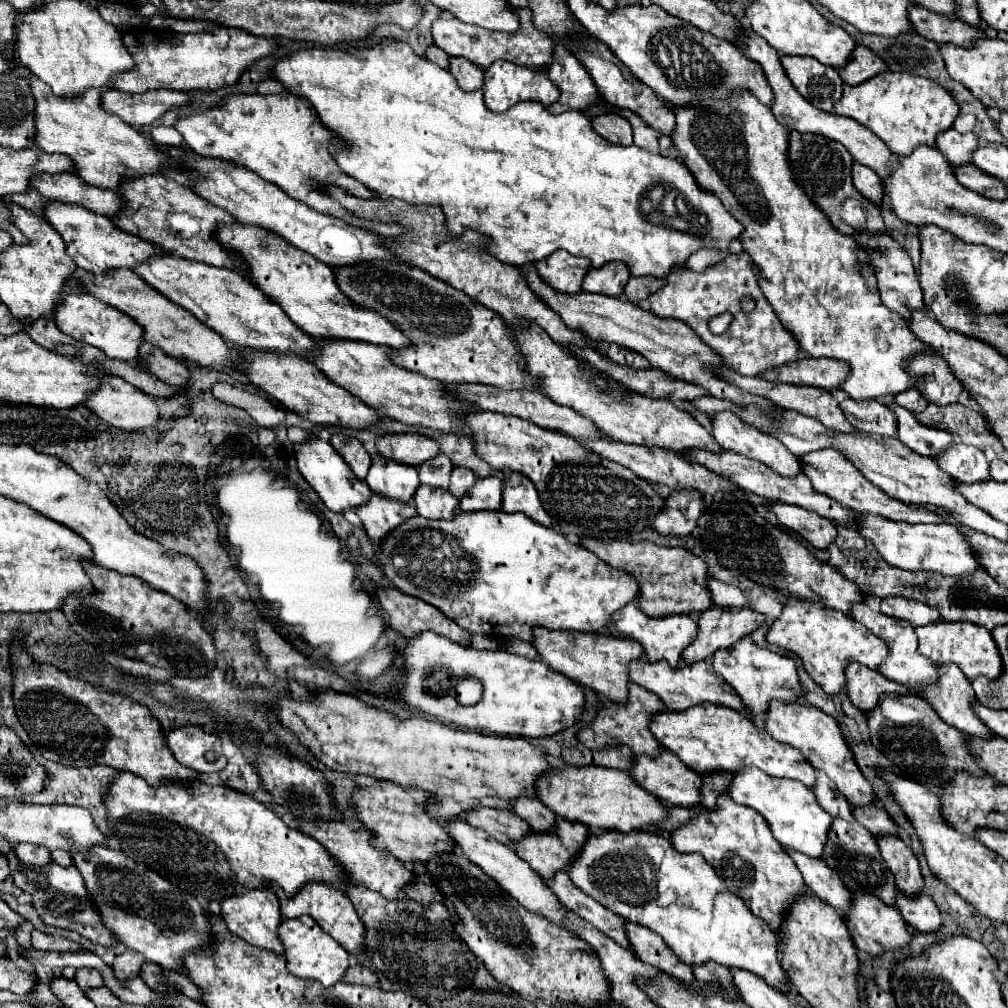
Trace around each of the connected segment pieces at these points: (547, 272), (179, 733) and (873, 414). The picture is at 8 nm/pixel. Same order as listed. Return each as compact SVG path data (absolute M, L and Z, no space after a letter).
M557 251L545 261L537 261L535 269L539 277L559 293L577 293L581 291L581 281L589 271L589 261L585 257L573 257L571 253Z
M185 725L167 733L167 745L173 757L199 773L219 773L227 765L221 739L199 725Z
M845 399L841 409L847 421L865 433L879 433L879 435L897 435L897 417L895 413L879 403L879 401L851 401Z

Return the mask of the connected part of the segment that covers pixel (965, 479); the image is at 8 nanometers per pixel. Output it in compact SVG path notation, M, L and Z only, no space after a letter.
M955 443L943 455L937 457L939 467L961 483L981 483L991 481L989 477L989 461L985 459L983 451L977 447Z

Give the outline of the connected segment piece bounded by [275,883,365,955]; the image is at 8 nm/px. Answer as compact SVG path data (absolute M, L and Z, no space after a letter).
M325 883L305 885L305 889L301 889L301 893L297 893L293 899L287 899L285 893L281 893L281 889L275 889L275 893L279 897L283 917L297 919L301 915L309 915L321 925L321 929L325 933L329 933L335 941L339 941L347 953L351 953L351 955L363 953L363 949L365 949L365 941L363 941L365 939L365 927L361 925L361 919L357 917L355 909L353 909L353 903L349 901L347 895L343 895L337 889L331 889Z

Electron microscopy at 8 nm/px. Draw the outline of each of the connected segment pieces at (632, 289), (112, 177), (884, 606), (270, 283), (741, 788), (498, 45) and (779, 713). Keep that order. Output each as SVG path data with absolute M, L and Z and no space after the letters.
M631 277L627 287L625 287L625 297L631 303L641 303L649 299L657 289L665 285L665 279L655 279L655 277Z
M29 77L31 91L35 95L35 125L37 137L35 143L45 153L63 153L75 161L77 175L89 185L101 189L119 191L119 187L137 177L145 175L165 175L165 173L183 173L191 175L193 169L185 167L181 161L171 155L163 155L161 147L145 133L133 129L129 123L121 121L117 115L107 113L99 105L99 89L89 89L81 97L63 99L55 97L41 79Z
M885 597L881 601L881 611L889 617L897 617L901 621L911 623L913 627L921 627L921 625L929 625L929 623L939 621L937 609L933 609L925 603L905 599L905 597Z
M233 223L223 225L217 237L227 249L233 249L241 253L241 257L245 257L249 265L247 275L251 277L251 281L275 303L279 303L291 317L291 321L313 339L365 341L391 349L407 349L409 345L413 345L409 337L405 337L405 333L401 333L391 321L385 321L385 317L377 315L377 311L349 301L349 297L345 297L345 293L337 289L335 273L331 267L295 249L275 233L267 233L265 229L259 229L255 225Z
M747 767L739 775L735 775L729 797L735 803L759 811L767 819L775 839L787 849L797 849L807 857L823 859L825 841L829 839L829 825L833 823L833 817L819 807L813 791L809 791L803 783L789 779L775 779L761 773L755 767Z
M517 9L515 13L519 15L519 21L521 21L521 27L519 27L517 33L485 31L477 25L467 25L463 21L457 21L457 19L451 19L451 21L437 19L433 23L435 45L441 47L449 57L465 57L467 61L475 63L481 69L487 69L491 63L495 63L499 59L505 59L505 61L511 61L511 63L517 63L517 65L525 65L533 71L547 69L553 63L555 41L549 35L535 29L529 9Z
M773 701L769 705L769 711L767 711L765 731L773 739L799 749L801 755L805 757L805 761L809 761L817 771L823 771L837 785L837 789L847 797L847 801L851 805L873 805L873 803L877 803L877 795L873 791L873 785L863 777L863 773L861 773L861 769L853 757L853 751L841 733L839 723L831 715L823 713L817 707L803 705L803 703Z

